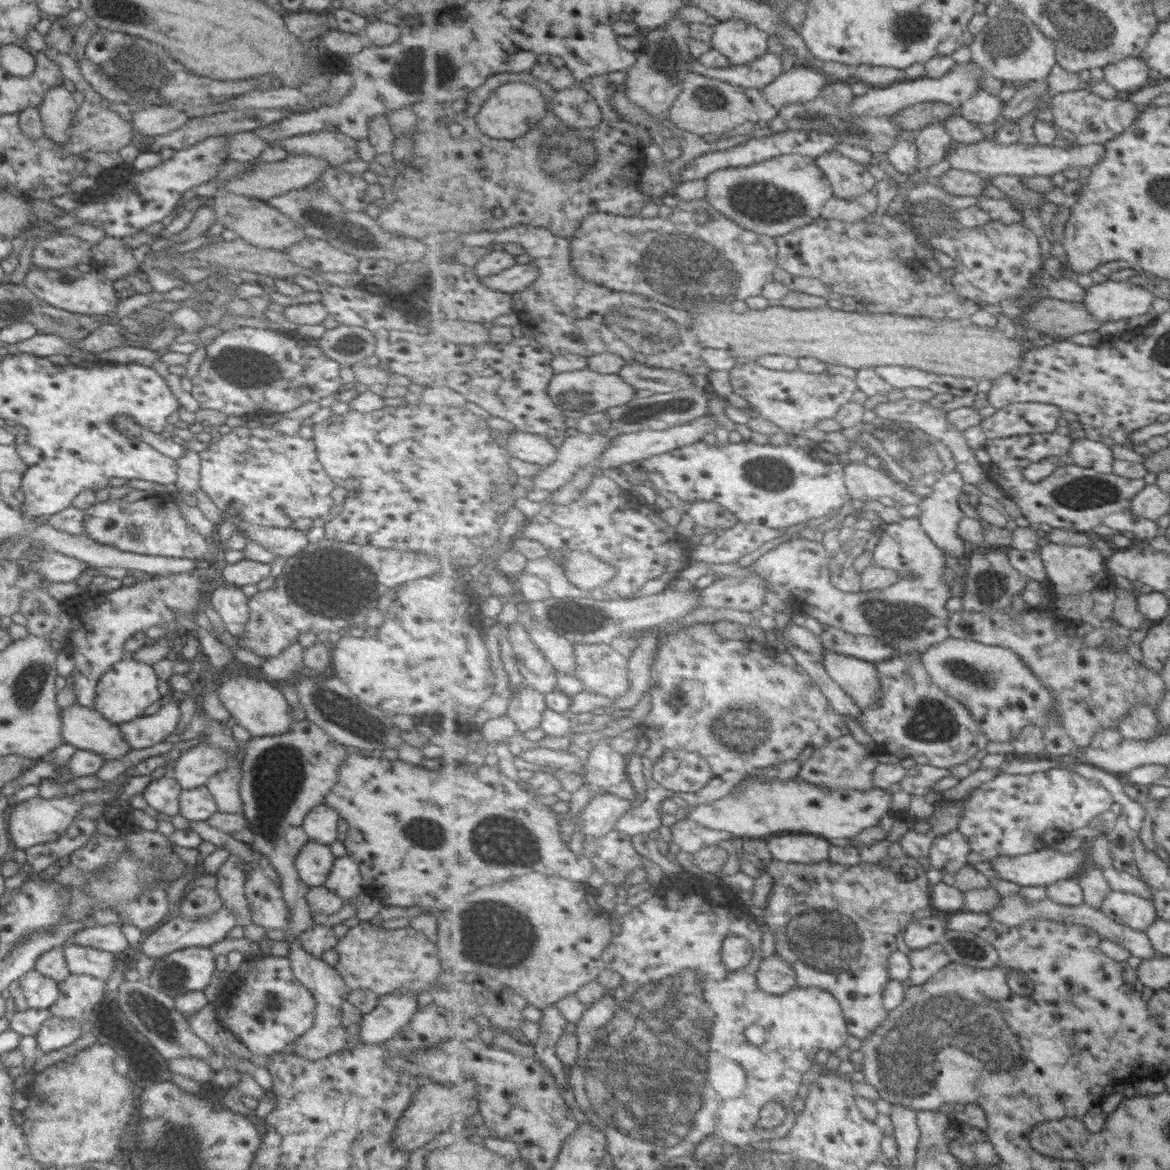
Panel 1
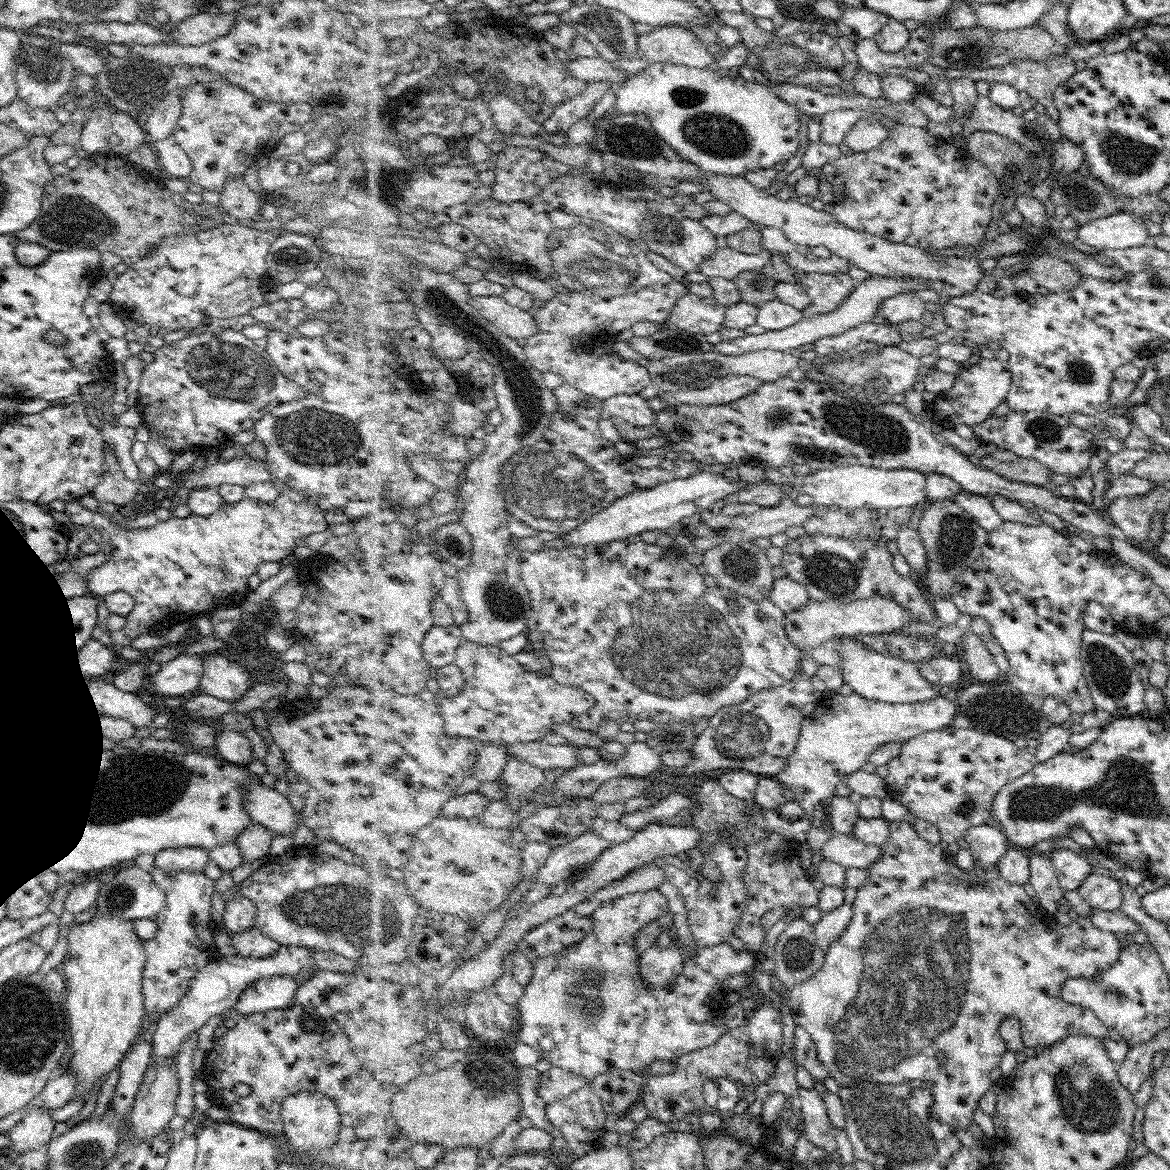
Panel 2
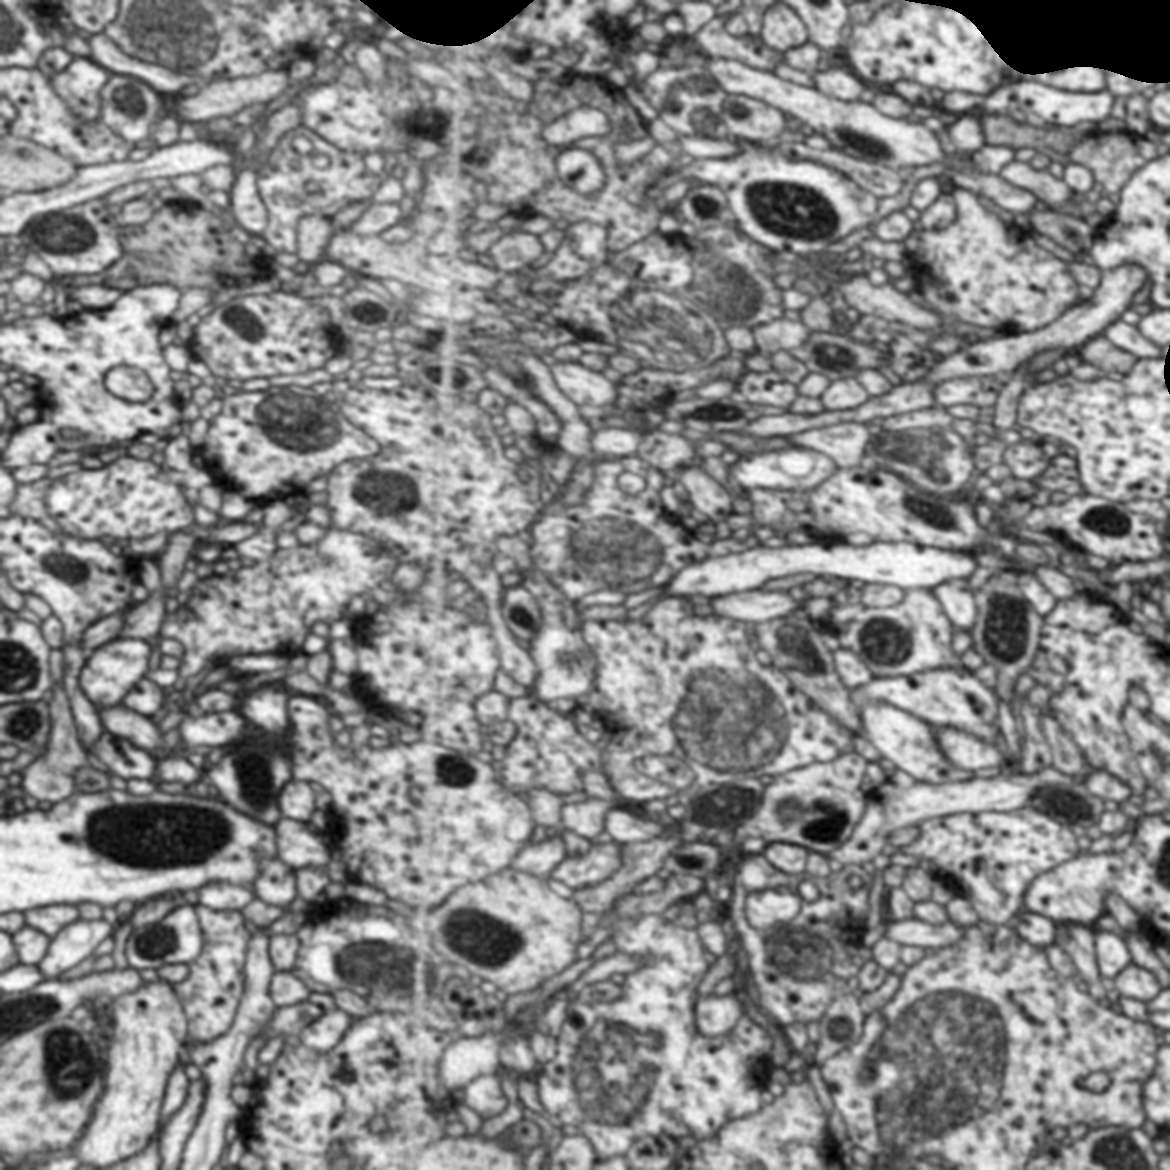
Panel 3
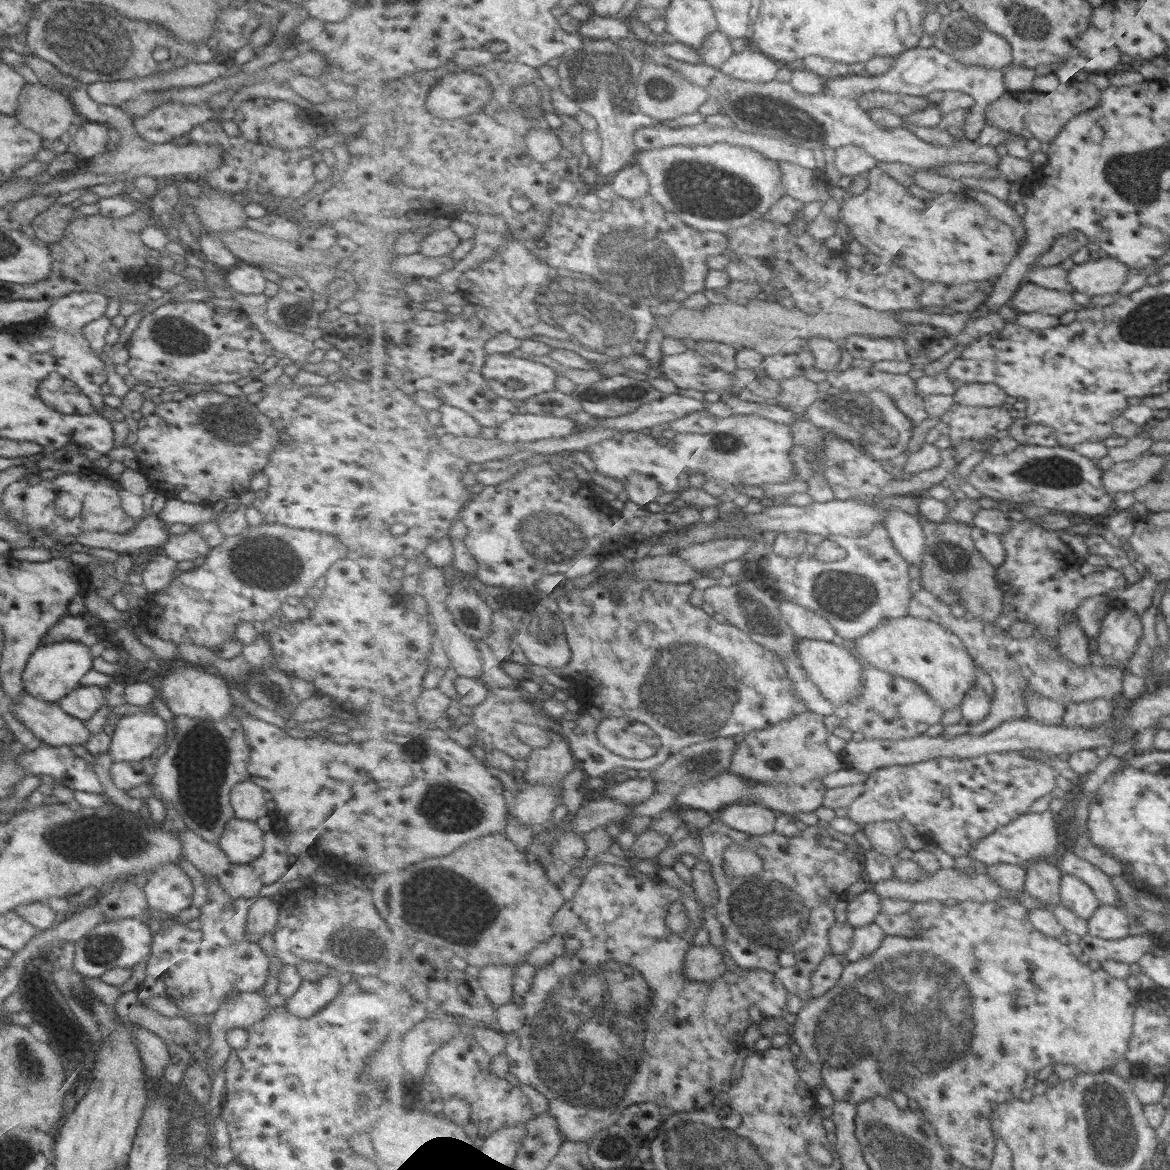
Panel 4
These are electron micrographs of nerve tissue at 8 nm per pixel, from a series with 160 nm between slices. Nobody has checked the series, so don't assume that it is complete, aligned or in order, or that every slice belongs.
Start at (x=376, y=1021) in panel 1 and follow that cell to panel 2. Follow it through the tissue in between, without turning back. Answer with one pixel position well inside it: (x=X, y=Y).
(x=275, y=993)

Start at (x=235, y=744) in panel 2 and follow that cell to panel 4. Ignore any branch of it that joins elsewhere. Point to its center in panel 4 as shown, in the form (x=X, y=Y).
(x=247, y=798)

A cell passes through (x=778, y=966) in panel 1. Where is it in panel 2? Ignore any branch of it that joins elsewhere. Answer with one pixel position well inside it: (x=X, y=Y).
(x=661, y=967)

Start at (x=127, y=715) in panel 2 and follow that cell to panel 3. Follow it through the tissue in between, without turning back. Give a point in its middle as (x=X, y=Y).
(x=136, y=728)

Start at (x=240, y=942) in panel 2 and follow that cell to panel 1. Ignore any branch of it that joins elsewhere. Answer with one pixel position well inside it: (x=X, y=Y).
(x=271, y=1009)

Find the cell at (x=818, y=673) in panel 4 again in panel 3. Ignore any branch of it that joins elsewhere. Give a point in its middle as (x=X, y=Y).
(x=906, y=739)

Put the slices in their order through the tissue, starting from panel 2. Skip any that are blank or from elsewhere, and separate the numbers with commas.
2, 3, 4, 1

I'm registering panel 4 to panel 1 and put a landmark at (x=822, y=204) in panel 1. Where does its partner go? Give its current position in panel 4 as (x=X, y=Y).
(x=764, y=195)

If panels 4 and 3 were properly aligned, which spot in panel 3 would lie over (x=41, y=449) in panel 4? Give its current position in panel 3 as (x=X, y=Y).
(x=108, y=439)

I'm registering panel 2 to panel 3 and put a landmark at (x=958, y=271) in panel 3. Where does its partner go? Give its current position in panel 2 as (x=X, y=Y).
(x=880, y=189)

